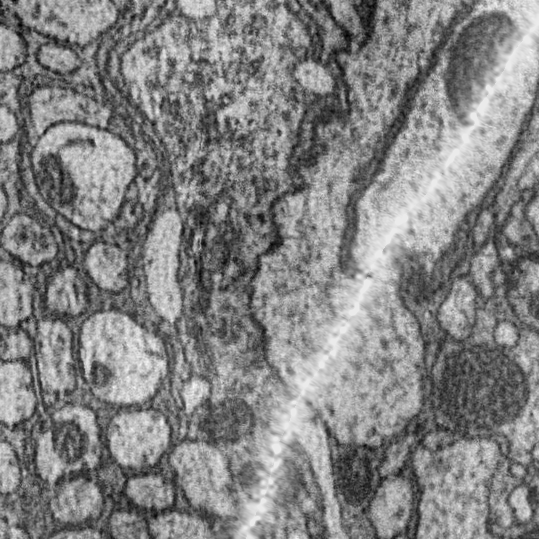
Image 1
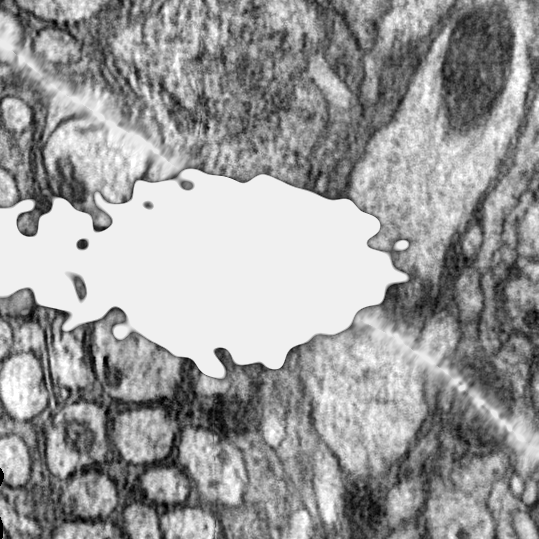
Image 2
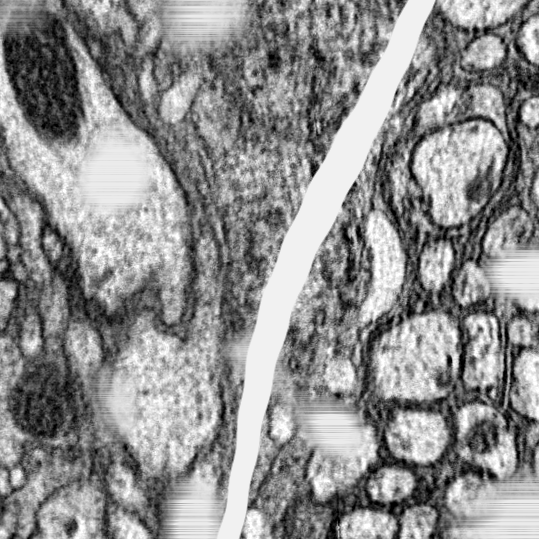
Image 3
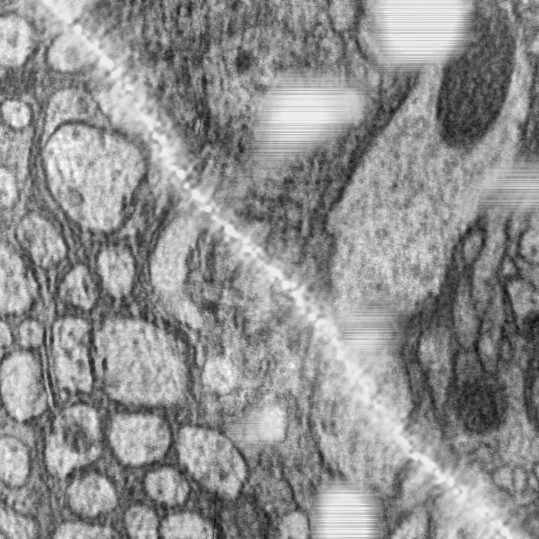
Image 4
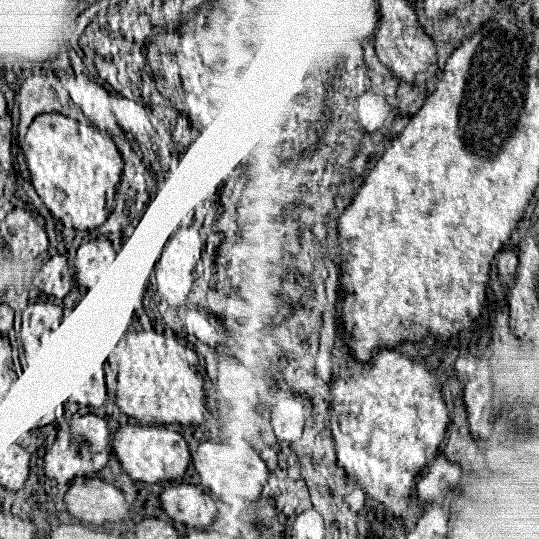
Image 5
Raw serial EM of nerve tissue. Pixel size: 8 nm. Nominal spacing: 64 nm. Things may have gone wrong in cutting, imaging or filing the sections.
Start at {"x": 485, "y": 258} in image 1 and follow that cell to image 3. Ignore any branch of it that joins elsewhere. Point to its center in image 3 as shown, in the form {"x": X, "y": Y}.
{"x": 53, "y": 303}

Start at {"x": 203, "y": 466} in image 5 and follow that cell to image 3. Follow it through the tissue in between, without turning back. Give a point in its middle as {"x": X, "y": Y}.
{"x": 336, "y": 465}

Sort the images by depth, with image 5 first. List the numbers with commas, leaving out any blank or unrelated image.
5, 4, 3, 2, 1

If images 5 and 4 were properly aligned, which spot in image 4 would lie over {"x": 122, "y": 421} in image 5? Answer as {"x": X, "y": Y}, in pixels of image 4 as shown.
{"x": 111, "y": 408}

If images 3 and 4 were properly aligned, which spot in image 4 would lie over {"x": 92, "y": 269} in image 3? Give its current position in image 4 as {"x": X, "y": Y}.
{"x": 432, "y": 266}

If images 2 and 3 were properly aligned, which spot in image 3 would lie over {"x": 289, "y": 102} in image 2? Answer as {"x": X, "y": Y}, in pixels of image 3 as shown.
{"x": 229, "y": 102}

